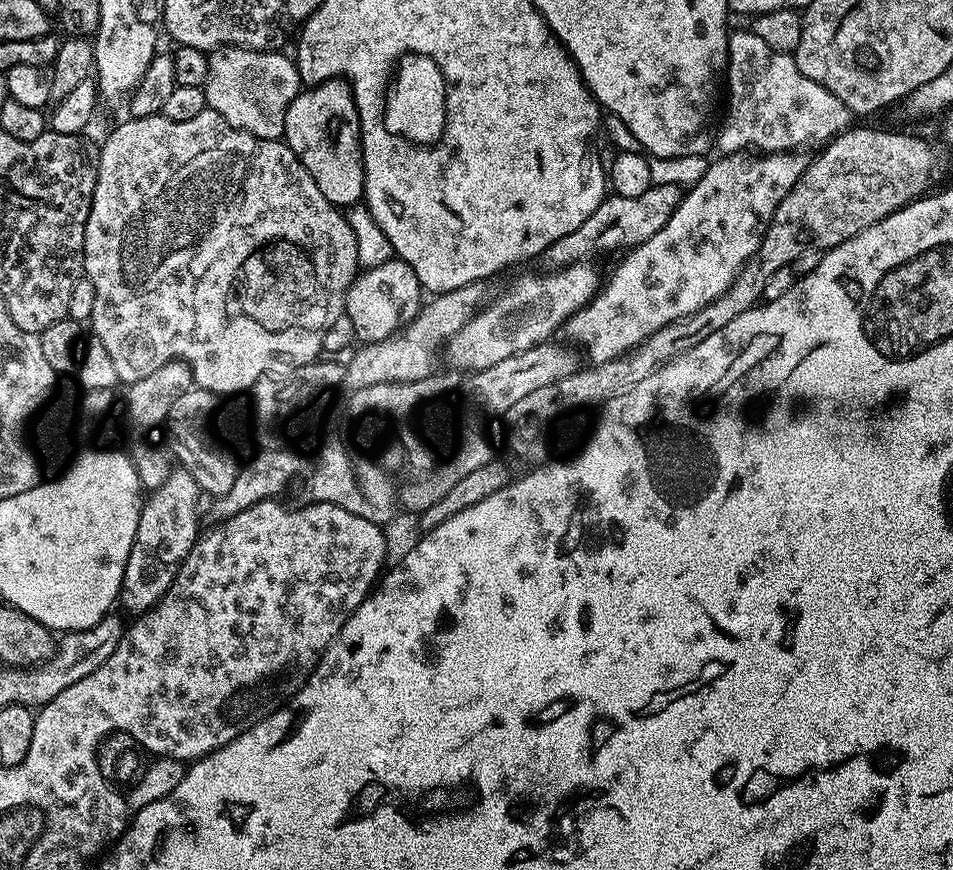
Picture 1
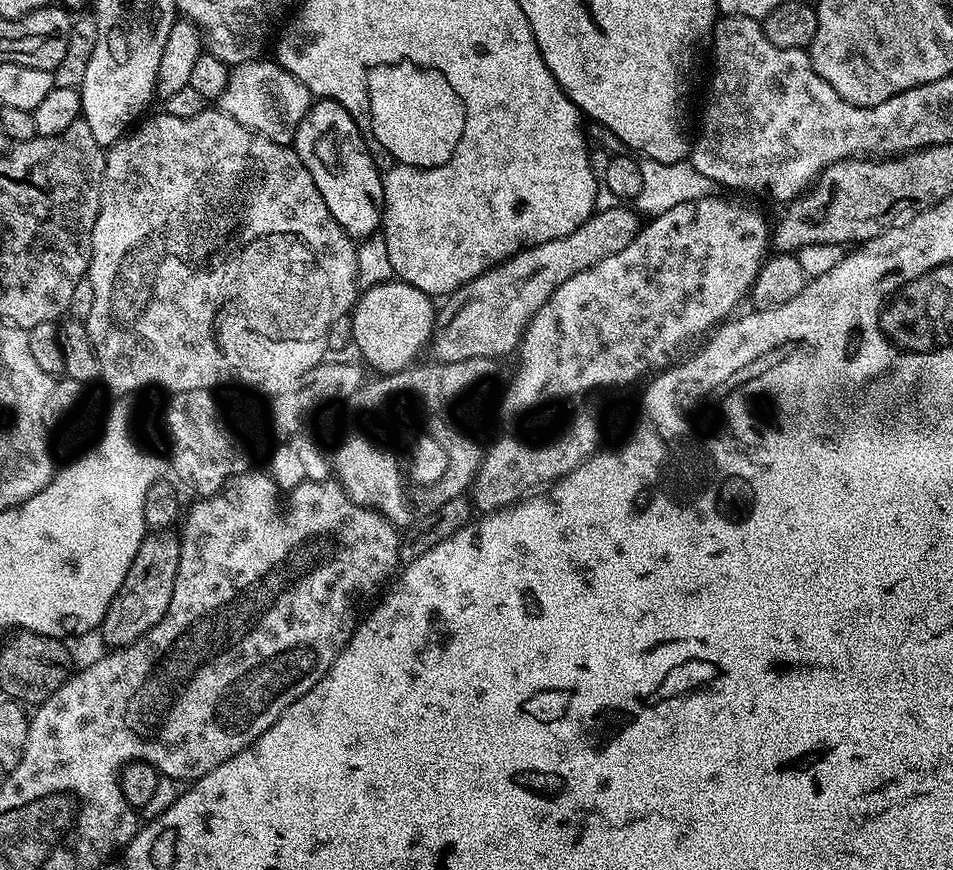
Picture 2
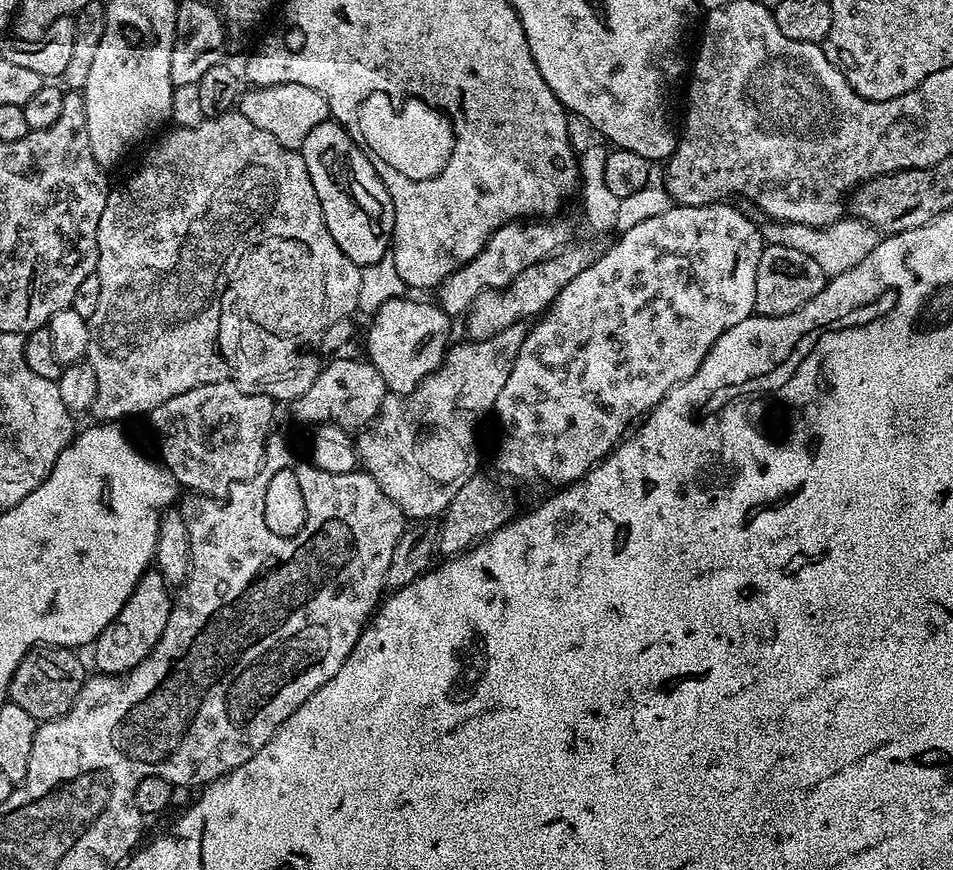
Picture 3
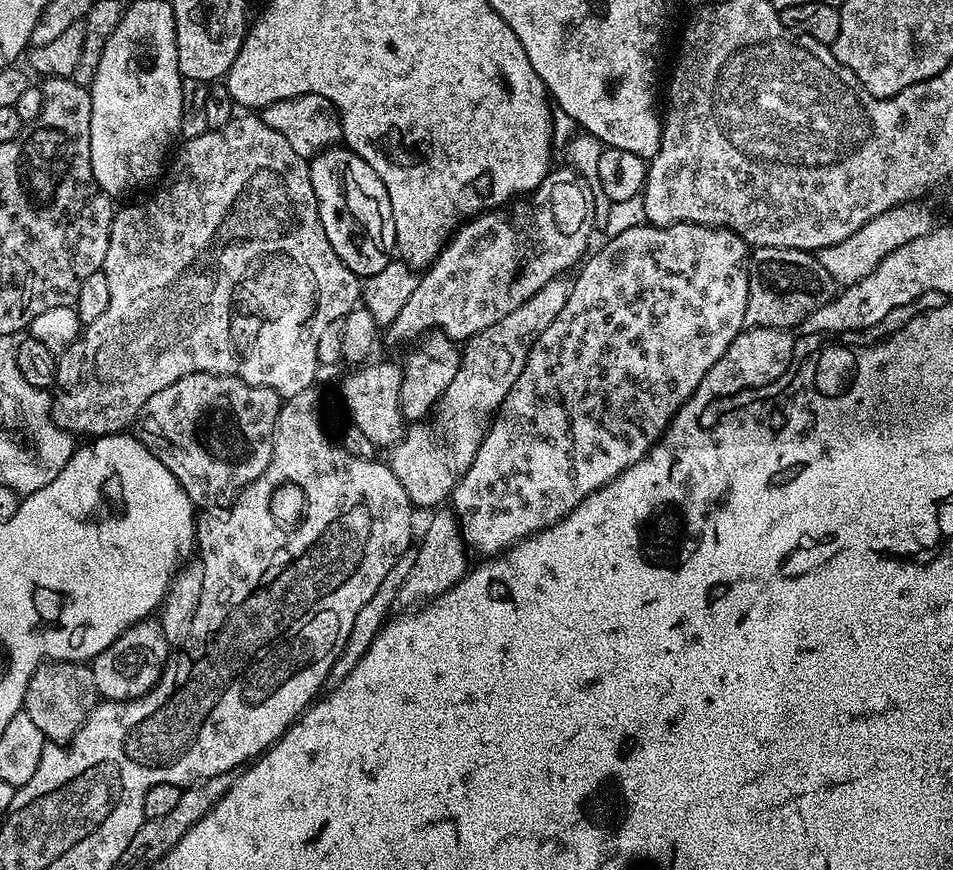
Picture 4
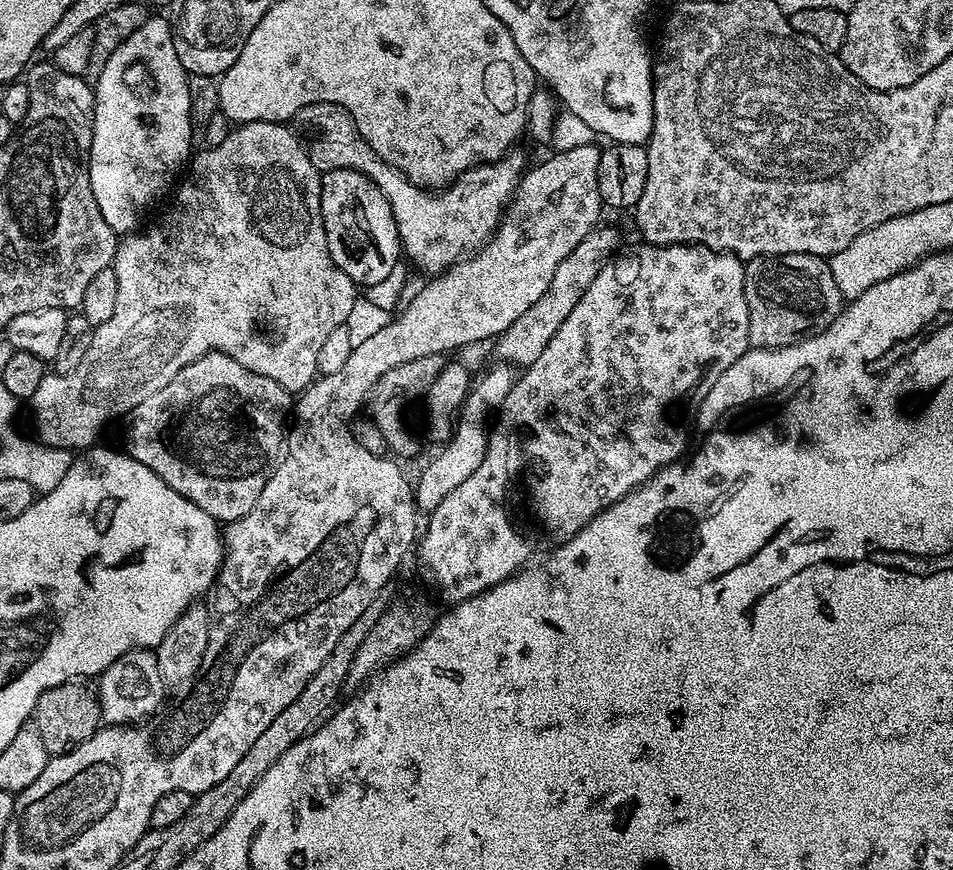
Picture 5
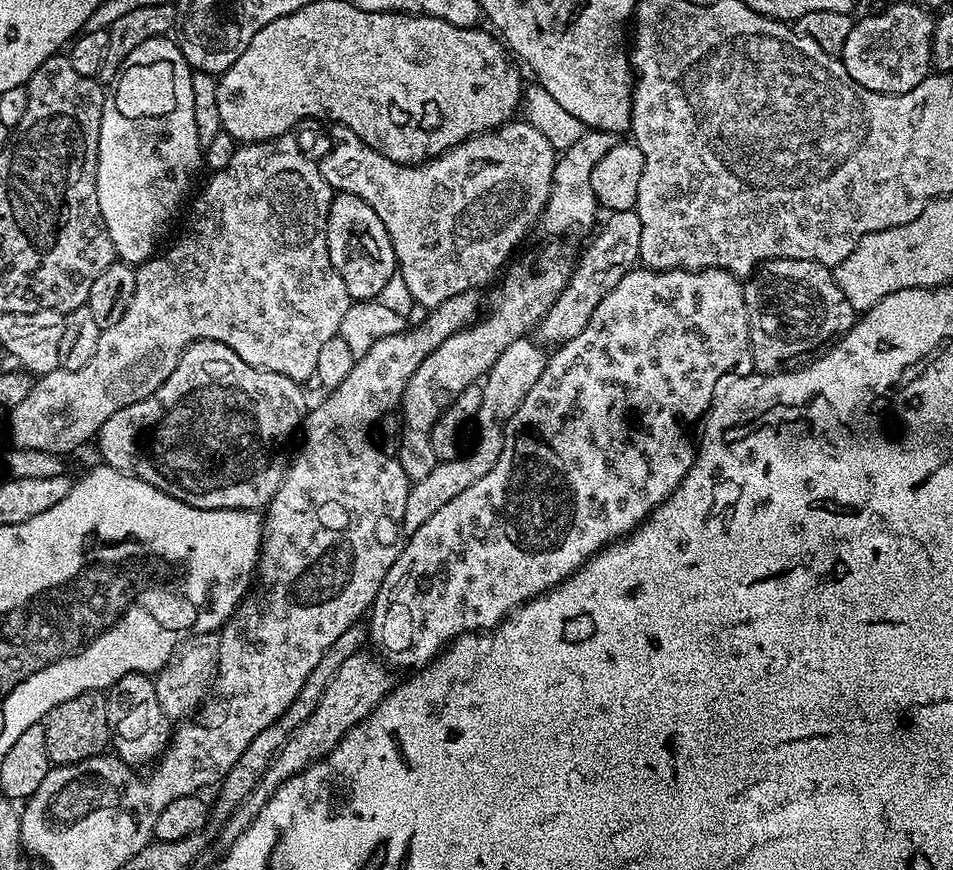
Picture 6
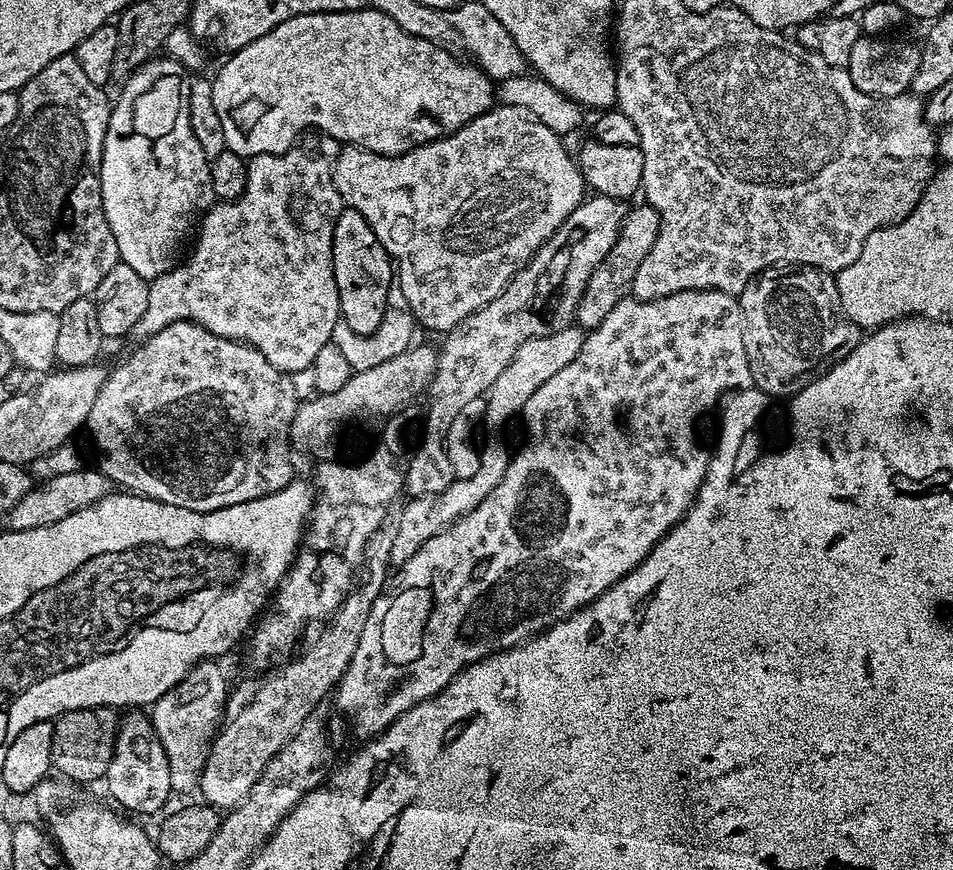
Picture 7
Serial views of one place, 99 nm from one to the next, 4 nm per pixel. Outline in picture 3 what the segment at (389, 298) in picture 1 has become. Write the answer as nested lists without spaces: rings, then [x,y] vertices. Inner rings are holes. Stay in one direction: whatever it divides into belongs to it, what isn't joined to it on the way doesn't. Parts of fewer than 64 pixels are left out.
[[[403,294],[382,305],[370,316],[372,325],[368,328],[366,359],[374,366],[374,370],[378,370],[378,374],[382,374],[385,389],[397,397],[410,395],[423,380],[427,380],[433,372],[438,371],[450,347],[448,331],[453,324],[450,317],[440,309],[439,303],[427,304],[424,300],[407,300],[407,298],[408,296]]]

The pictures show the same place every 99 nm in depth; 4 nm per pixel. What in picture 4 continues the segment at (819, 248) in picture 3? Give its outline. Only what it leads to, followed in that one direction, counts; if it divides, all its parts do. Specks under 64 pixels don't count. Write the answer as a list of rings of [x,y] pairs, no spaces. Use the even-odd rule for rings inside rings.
[[[909,202],[886,210],[878,214],[878,218],[870,218],[870,222],[866,222],[866,226],[862,226],[860,230],[854,230],[850,238],[842,238],[842,242],[820,249],[818,259],[826,269],[826,274],[830,274],[830,278],[838,286],[857,284],[862,278],[866,278],[866,274],[875,270],[878,262],[886,258],[886,254],[898,250],[898,246],[906,246],[906,242],[914,238],[922,238],[927,232],[931,232],[934,227],[932,212],[920,203],[924,202]]]

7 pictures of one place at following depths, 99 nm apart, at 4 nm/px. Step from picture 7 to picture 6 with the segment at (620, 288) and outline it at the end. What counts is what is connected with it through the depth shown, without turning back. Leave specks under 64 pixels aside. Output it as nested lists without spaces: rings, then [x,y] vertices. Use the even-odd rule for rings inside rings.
[[[636,211],[614,212],[607,217],[609,220],[604,225],[599,225],[600,233],[588,244],[588,249],[584,253],[579,253],[572,269],[572,277],[566,282],[562,294],[546,310],[546,314],[540,319],[538,325],[538,340],[541,345],[559,346],[570,342],[570,338],[578,338],[590,322],[590,314],[598,310],[598,302],[622,282],[622,278],[627,272],[631,272],[637,267],[640,259],[640,243],[642,242],[642,222],[638,218]]]

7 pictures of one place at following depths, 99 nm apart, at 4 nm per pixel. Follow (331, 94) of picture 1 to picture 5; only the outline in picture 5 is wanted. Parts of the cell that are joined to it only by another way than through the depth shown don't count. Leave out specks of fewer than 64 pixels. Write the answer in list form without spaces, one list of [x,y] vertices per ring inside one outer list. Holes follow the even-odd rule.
[[[330,170],[320,178],[320,205],[326,242],[336,265],[357,286],[381,282],[394,264],[402,260],[400,235],[390,210],[390,202],[361,172]]]

